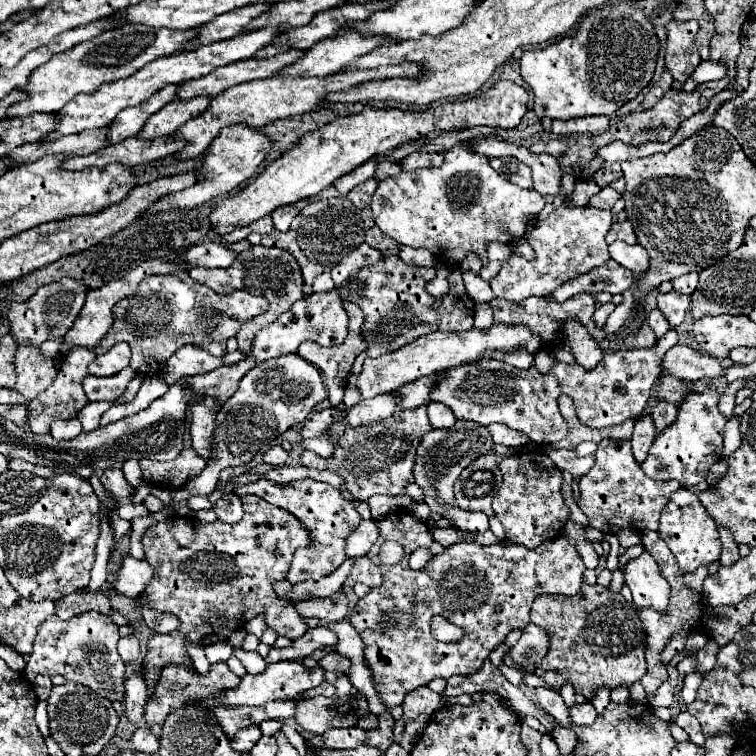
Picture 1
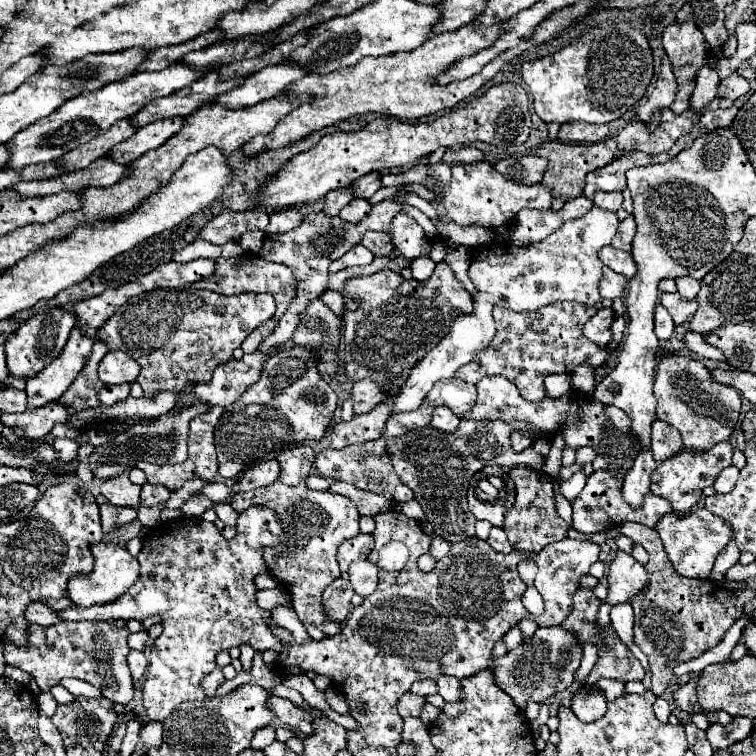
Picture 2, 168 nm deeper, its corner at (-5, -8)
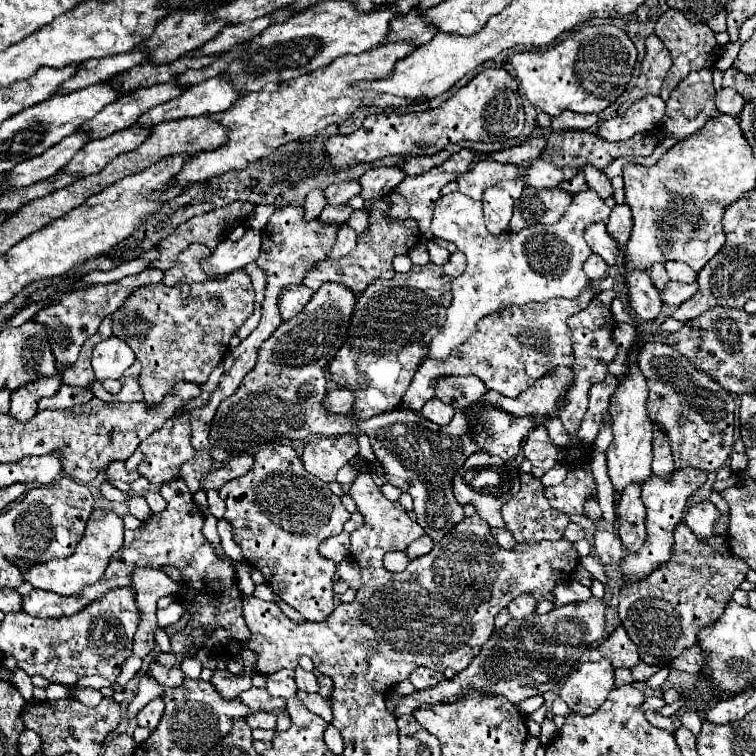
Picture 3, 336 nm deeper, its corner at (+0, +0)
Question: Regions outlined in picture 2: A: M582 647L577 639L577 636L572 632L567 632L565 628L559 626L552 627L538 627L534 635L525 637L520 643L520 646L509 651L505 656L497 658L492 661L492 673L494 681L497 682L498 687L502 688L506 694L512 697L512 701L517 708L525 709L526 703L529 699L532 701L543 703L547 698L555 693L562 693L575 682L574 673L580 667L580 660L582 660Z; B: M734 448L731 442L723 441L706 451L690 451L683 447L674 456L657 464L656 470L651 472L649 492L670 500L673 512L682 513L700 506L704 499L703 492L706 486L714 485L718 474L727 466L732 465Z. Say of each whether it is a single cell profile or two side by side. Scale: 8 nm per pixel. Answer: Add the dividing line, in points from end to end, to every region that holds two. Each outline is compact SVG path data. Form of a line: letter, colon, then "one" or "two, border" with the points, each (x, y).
A: one
B: one

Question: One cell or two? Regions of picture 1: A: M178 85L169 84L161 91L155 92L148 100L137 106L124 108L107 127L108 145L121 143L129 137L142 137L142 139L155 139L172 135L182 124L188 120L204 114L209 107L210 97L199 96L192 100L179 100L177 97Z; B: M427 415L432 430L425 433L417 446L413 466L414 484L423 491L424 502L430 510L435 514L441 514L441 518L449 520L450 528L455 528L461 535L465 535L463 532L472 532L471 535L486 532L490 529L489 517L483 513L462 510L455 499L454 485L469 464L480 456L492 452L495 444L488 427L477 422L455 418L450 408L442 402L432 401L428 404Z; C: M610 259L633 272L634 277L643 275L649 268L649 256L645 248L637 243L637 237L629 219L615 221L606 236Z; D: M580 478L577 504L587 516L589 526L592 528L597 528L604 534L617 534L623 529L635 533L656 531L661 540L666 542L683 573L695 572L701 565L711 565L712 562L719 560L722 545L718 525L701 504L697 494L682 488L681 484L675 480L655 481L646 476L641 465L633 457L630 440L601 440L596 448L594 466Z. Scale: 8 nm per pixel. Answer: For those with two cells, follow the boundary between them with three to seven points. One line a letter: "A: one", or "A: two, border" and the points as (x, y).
A: two, border (176, 99), (158, 109), (142, 125), (142, 128), (136, 135)
B: two, border (458, 419), (449, 427), (432, 428)
C: two, border (637, 243), (629, 244), (625, 241), (614, 239), (608, 245)
D: two, border (681, 488), (677, 489), (664, 505), (659, 514), (656, 530)

